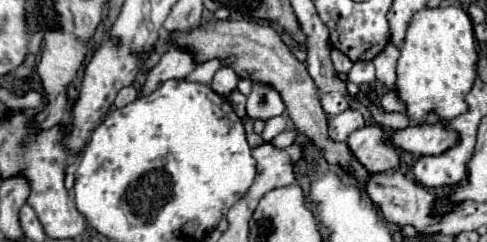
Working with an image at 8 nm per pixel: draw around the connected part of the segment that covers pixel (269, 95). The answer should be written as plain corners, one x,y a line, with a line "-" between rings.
253,83
253,91
247,97
247,117
249,119
271,119
285,111
279,93
263,83

